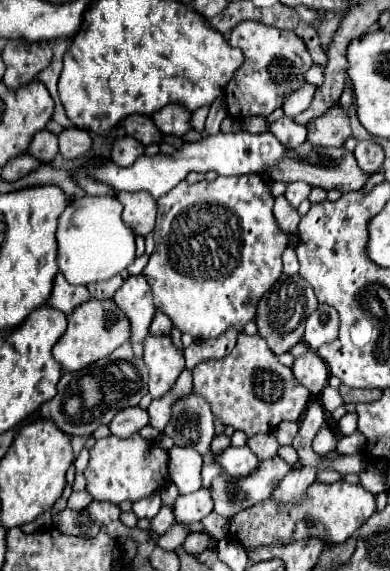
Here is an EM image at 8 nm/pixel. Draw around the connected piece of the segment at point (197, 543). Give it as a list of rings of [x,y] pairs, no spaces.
[[[190,533],[182,547],[184,547],[184,551],[190,553],[190,555],[200,555],[202,551],[208,549],[208,539],[210,539],[208,533]]]

